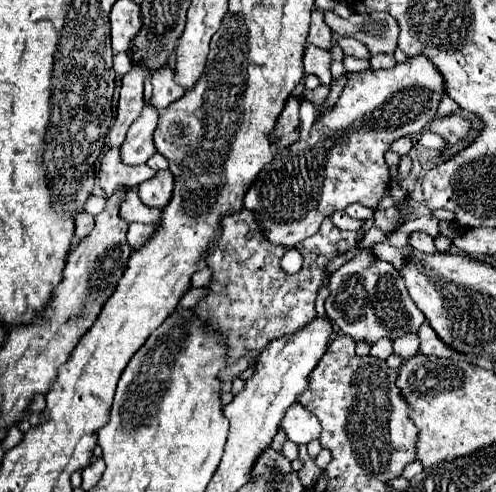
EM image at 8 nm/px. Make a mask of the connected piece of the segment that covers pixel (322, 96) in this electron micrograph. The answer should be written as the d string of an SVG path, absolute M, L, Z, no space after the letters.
M318 85L316 89L312 89L312 91L308 91L308 89L304 89L300 95L298 95L298 101L302 103L302 101L310 101L312 105L314 105L314 109L316 109L316 117L320 117L320 115L324 115L326 111L330 111L332 107L328 107L328 93L330 93L330 85Z

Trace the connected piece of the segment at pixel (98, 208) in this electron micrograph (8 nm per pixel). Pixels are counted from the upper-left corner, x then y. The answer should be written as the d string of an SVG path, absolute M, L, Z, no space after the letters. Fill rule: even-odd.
M92 196L85 204L85 211L89 214L96 216L103 211L106 200L103 197Z

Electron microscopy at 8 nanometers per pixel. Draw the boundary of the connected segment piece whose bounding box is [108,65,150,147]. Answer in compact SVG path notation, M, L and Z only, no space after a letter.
M132 65L130 73L122 77L122 89L120 89L120 101L116 107L116 121L114 127L108 133L110 147L120 147L124 143L128 127L138 119L144 99L142 99L142 85L144 79L150 75L150 71L144 69L144 65Z

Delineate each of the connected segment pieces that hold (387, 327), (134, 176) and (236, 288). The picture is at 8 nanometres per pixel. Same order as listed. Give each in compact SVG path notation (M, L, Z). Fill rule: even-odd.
M372 247L358 249L354 259L338 267L330 275L328 291L326 315L354 341L364 339L376 343L380 337L398 339L406 333L416 333L424 321L422 311L410 299L398 269L388 261L380 261L372 253Z
M108 149L100 163L100 187L106 191L106 197L124 185L138 187L154 175L156 171L148 165L122 165L120 149Z
M248 209L224 217L218 247L206 259L212 269L210 293L196 305L198 317L204 319L206 325L210 323L212 331L222 333L228 343L228 365L220 373L220 379L236 379L242 371L254 365L258 353L262 353L270 341L284 335L294 335L298 329L314 321L314 301L324 285L324 279L328 277L326 263L356 249L360 241L362 235L358 231L340 231L330 219L326 219L314 237L308 237L296 245L304 257L304 265L300 273L288 275L280 269L284 247L266 241Z

